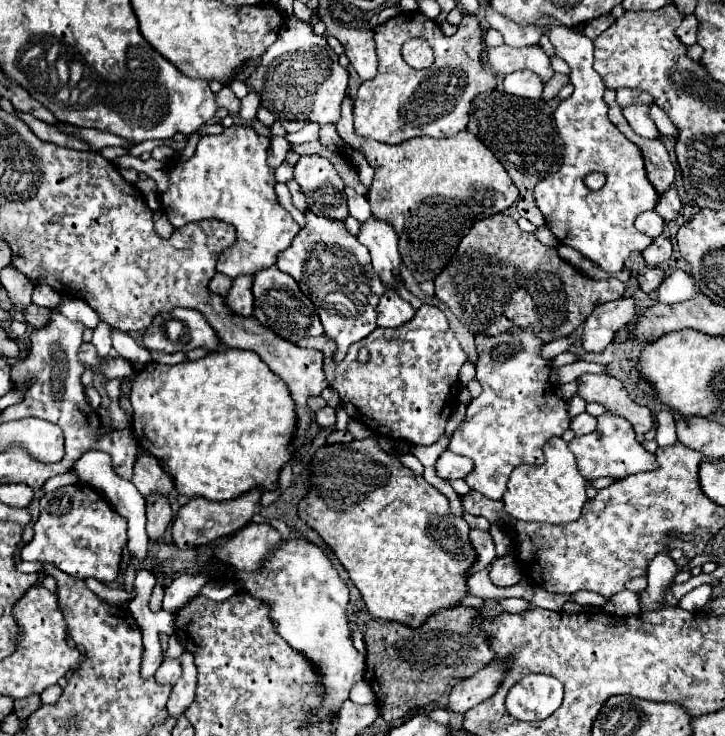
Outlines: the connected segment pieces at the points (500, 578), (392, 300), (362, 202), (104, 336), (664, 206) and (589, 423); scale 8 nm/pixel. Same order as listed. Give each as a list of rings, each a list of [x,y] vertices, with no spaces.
[[[511,554],[493,560],[493,568],[491,568],[489,576],[495,586],[513,586],[521,580],[521,572],[517,570],[515,558]]]
[[[385,290],[377,304],[377,326],[381,328],[399,328],[415,316],[415,308],[405,302],[397,292]]]
[[[345,186],[345,196],[347,196],[347,204],[349,204],[349,212],[351,216],[355,216],[359,222],[369,220],[371,216],[371,208],[369,208],[369,200],[365,196],[359,196],[353,188]]]
[[[99,322],[97,330],[93,332],[93,346],[97,348],[97,356],[107,358],[111,350],[111,326],[105,322]]]
[[[675,188],[667,190],[667,192],[661,196],[661,200],[659,200],[659,204],[655,206],[655,210],[659,212],[659,216],[661,216],[665,222],[675,220],[675,218],[679,216],[679,212],[681,212],[681,198],[679,198],[677,190],[675,190]]]
[[[583,412],[583,414],[575,416],[575,418],[571,418],[571,426],[569,426],[569,428],[571,428],[575,434],[589,434],[589,432],[593,432],[595,424],[597,424],[597,420],[595,420],[591,414]]]

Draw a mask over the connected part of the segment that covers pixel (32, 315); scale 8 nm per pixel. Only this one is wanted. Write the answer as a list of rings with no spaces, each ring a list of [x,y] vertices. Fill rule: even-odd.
[[[29,304],[29,306],[23,310],[23,318],[25,318],[25,322],[31,324],[31,326],[35,326],[35,328],[45,326],[47,320],[49,320],[49,314],[51,314],[51,310],[41,308],[41,306],[35,306],[35,304]]]

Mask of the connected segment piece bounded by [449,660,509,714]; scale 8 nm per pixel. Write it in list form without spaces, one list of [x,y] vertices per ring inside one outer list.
[[[493,660],[483,670],[475,672],[471,678],[457,682],[449,694],[449,708],[453,712],[463,714],[469,708],[487,700],[489,696],[493,696],[493,690],[497,690],[501,680],[505,678],[503,668],[507,666],[509,666],[509,660]]]

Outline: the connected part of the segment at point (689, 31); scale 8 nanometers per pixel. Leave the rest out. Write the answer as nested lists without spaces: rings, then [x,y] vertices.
[[[691,14],[691,16],[685,16],[681,26],[675,30],[675,36],[685,44],[685,46],[691,46],[697,42],[697,28],[699,28],[699,22],[697,18]]]

